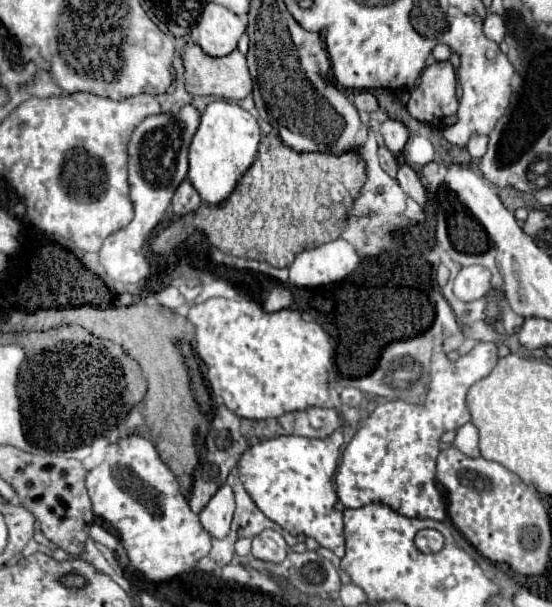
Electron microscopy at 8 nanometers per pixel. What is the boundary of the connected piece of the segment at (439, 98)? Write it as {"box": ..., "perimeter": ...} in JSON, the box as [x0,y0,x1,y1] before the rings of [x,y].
{"box":[406,61,456,128],"perimeter":[[[450,61],[432,63],[422,71],[406,109],[414,119],[432,127],[443,128],[456,122],[456,75]]]}

